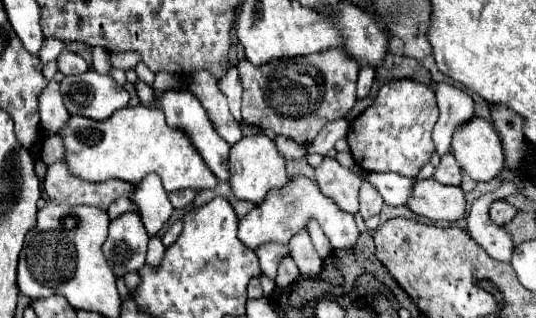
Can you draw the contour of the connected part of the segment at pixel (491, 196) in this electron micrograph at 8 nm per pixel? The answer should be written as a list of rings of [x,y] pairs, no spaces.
[[[501,185],[497,191],[481,195],[473,203],[471,213],[467,217],[467,233],[469,233],[469,237],[481,249],[485,249],[485,253],[491,259],[503,261],[503,263],[509,263],[511,261],[511,255],[515,251],[515,245],[513,245],[513,239],[511,239],[509,231],[505,227],[495,225],[489,219],[489,203],[495,201],[495,199],[499,199],[499,197],[503,197],[503,195],[511,195],[511,193],[515,193],[515,189],[511,189],[507,185]]]

